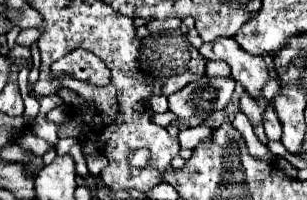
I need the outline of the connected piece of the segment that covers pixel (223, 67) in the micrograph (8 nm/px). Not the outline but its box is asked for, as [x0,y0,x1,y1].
[206,61,230,77]

